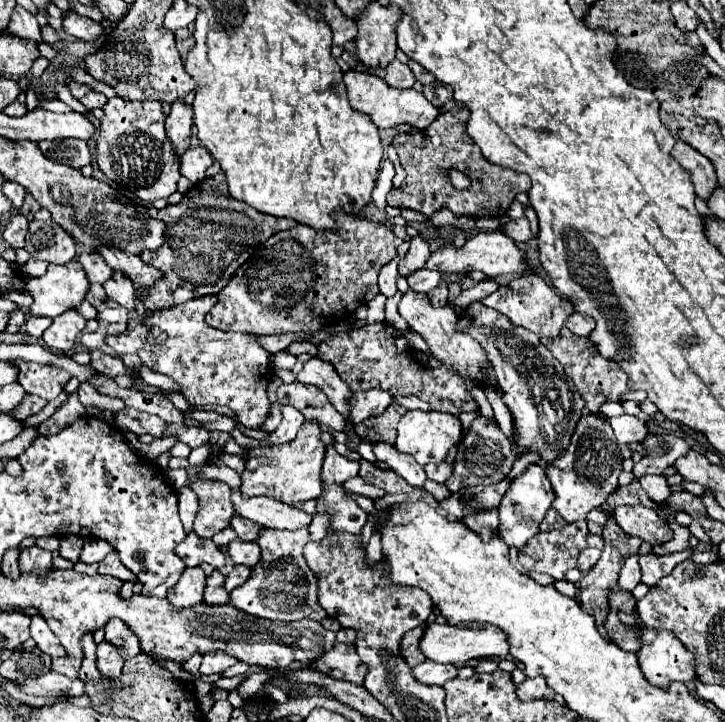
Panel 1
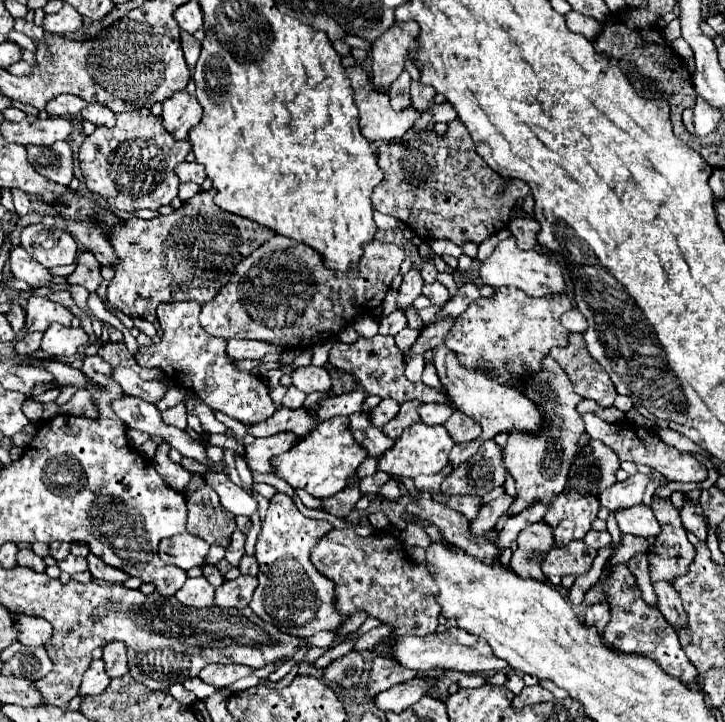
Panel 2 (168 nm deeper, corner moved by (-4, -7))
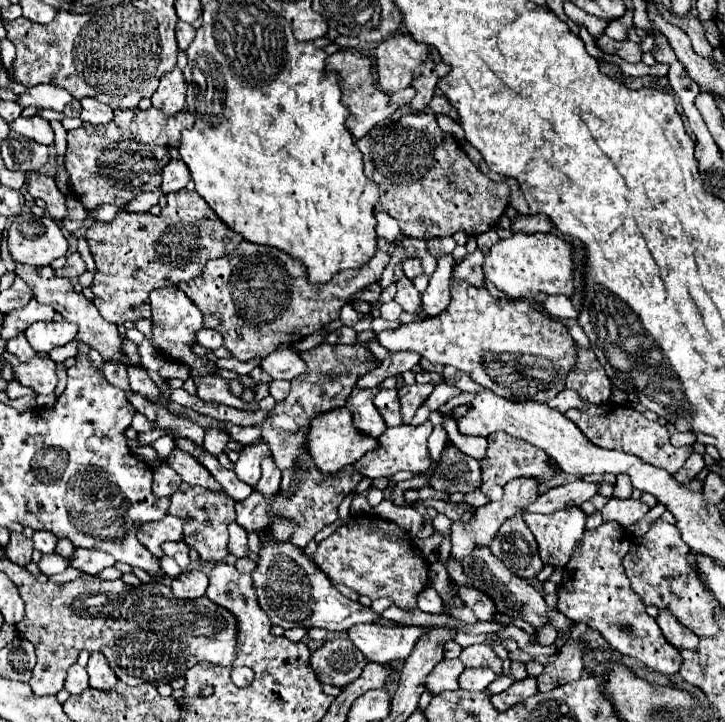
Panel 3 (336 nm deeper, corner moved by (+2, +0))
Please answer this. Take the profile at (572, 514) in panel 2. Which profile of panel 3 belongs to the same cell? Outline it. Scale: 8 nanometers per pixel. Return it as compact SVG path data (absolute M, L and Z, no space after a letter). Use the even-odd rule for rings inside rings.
M579 506L561 508L551 514L525 512L523 518L539 542L541 560L559 568L569 562L587 522L587 514Z

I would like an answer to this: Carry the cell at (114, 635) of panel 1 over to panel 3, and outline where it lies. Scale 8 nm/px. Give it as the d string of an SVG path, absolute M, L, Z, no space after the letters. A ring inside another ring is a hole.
M91 652L87 672L89 672L89 684L93 688L109 690L117 684L117 676L115 676L113 668L109 666L107 658L103 656L103 652Z

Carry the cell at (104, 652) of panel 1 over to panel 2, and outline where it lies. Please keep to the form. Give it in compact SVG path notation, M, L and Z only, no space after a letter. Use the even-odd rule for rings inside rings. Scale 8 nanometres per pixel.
M91 661L87 673L83 675L83 681L79 685L79 695L81 697L93 697L93 695L101 695L105 691L105 687L109 685L109 675L105 673L103 661Z

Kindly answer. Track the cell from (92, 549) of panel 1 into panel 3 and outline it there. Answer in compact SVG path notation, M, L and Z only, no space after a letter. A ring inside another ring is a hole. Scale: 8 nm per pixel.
M53 552L53 554L45 554L45 556L41 558L41 562L39 562L39 570L41 570L43 574L47 574L47 576L51 576L51 574L61 574L61 572L65 572L69 566L71 566L71 562L69 562L67 558L55 554L55 552Z

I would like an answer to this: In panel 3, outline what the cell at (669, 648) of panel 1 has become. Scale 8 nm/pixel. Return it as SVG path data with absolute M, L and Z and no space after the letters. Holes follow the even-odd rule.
M601 524L595 530L587 530L579 548L573 552L569 564L565 566L563 582L557 586L559 592L559 612L563 612L573 622L585 622L589 628L597 630L613 650L637 658L647 668L661 674L679 672L683 658L679 650L667 642L655 618L645 612L645 604L633 592L623 558L629 552L629 538L625 528L619 524Z

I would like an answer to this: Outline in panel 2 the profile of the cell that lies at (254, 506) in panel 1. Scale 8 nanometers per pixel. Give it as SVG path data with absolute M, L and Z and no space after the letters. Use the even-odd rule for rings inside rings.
M205 471L203 479L207 487L213 487L217 491L221 505L229 509L235 517L241 515L251 517L255 511L259 510L257 501L241 487L237 487L233 481L229 481L225 473Z

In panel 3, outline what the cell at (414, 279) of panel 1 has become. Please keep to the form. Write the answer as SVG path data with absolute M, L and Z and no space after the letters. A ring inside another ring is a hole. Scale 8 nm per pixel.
M441 256L435 274L429 280L429 286L423 294L423 308L429 316L441 314L449 306L449 278L453 272L453 256Z

